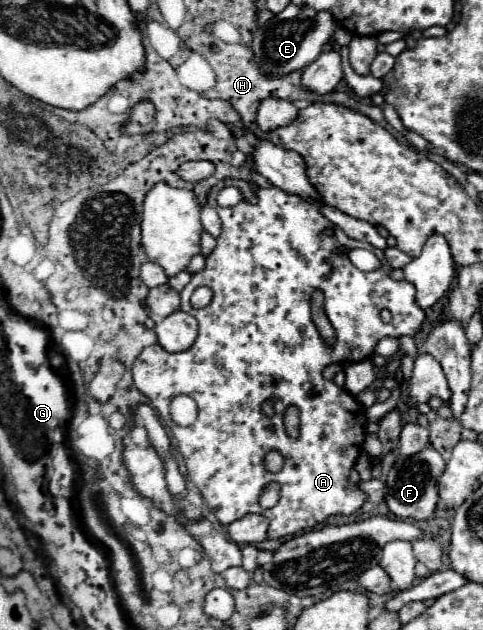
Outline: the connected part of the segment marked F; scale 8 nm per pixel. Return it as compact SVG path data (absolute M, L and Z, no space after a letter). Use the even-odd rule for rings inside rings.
M426 447L416 455L400 457L392 469L386 475L386 505L388 509L398 517L410 517L410 519L430 519L434 511L438 509L438 479L444 471L444 459L442 455Z

